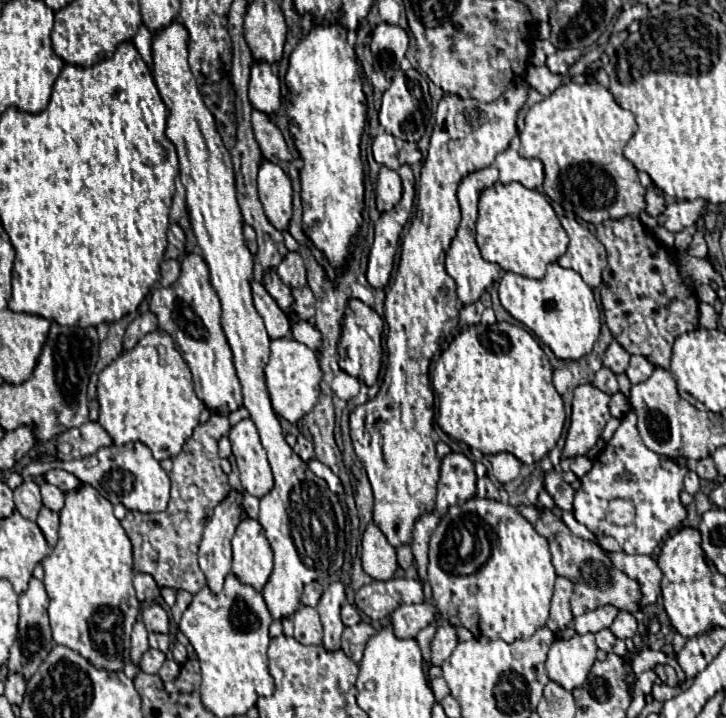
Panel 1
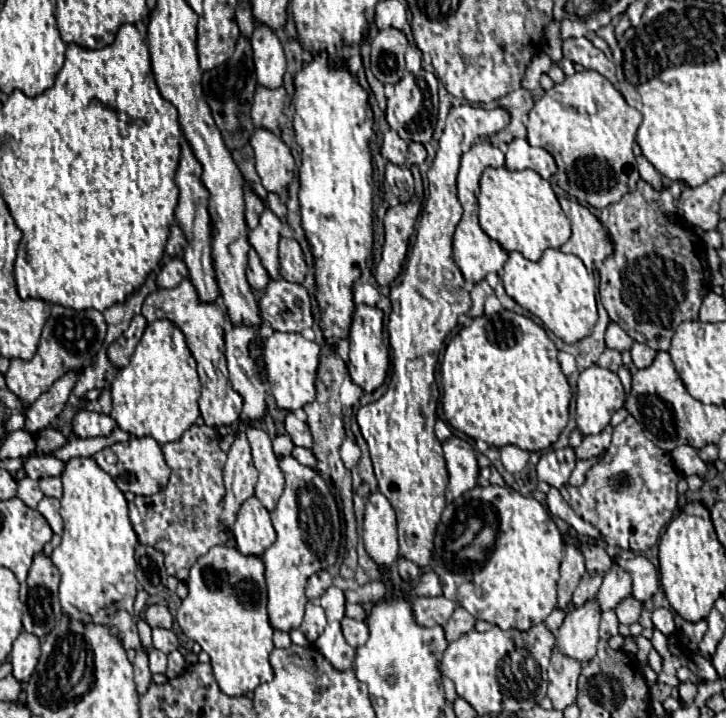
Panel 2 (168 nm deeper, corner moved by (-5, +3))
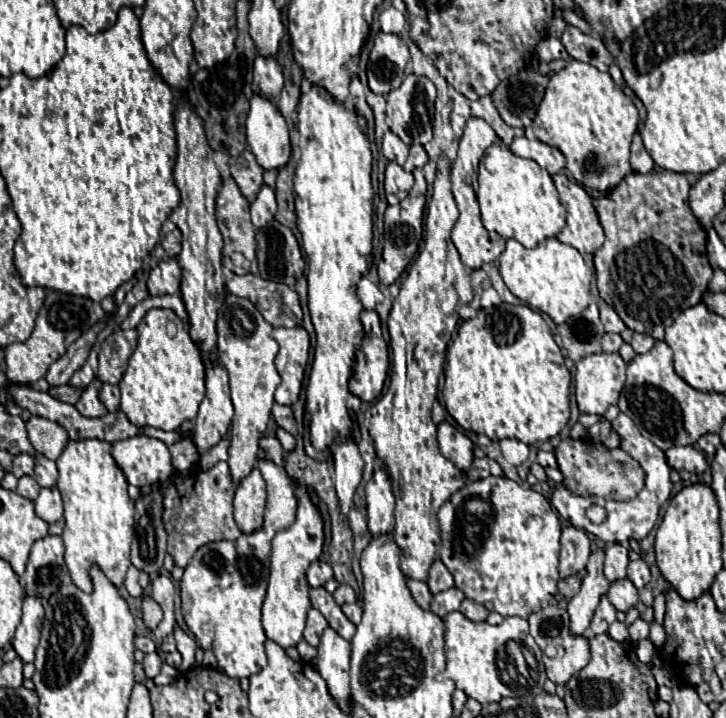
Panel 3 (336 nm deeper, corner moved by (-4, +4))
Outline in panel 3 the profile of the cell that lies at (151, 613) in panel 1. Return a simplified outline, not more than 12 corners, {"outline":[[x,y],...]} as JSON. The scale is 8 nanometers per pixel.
{"outline":[[146,596],[142,600],[144,624],[150,630],[162,620],[162,608]]}

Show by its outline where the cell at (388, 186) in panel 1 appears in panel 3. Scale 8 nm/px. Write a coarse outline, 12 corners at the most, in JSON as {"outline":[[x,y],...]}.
{"outline":[[388,162],[384,190],[398,204],[414,186],[414,176]]}

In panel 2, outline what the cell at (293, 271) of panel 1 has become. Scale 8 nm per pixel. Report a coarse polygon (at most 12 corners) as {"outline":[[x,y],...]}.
{"outline":[[295,239],[279,241],[279,273],[289,283],[307,275],[303,251]]}

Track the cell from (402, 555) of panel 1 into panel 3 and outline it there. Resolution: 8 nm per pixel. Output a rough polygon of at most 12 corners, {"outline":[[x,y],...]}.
{"outline":[[406,576],[408,590],[418,606],[428,610],[432,592],[428,584],[410,580]]}

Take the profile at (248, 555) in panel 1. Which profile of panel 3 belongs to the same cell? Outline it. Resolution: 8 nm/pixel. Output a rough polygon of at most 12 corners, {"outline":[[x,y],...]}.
{"outline":[[258,468],[240,482],[234,520],[240,532],[262,528],[266,484]]}

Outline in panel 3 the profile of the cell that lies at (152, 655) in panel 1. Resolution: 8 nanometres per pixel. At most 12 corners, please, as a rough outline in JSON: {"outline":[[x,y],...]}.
{"outline":[[158,652],[144,656],[146,678],[154,678],[162,668]]}

